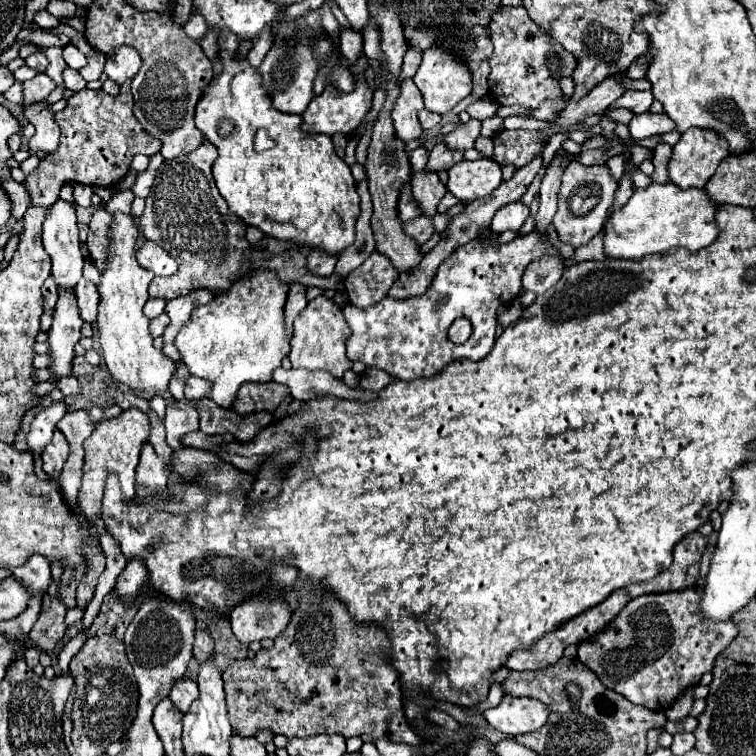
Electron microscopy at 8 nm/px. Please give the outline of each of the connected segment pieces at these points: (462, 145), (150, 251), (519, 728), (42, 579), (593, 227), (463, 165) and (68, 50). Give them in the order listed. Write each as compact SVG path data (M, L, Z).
M469 119L467 123L459 125L453 133L451 133L451 141L449 141L449 135L445 137L445 143L451 147L451 149L459 149L459 151L465 151L465 149L471 149L475 139L479 137L479 131L481 131L481 121L479 119Z
M145 241L137 249L137 261L141 263L143 269L155 273L155 275L173 275L177 271L175 259L157 243Z
M505 695L501 703L487 709L485 719L491 727L507 735L523 735L541 729L547 723L547 705L531 697L511 697Z
M31 555L25 565L19 569L11 569L17 579L23 581L23 585L29 587L31 595L43 595L47 591L47 585L51 581L51 571L49 571L49 561L45 555Z
M571 161L563 169L561 189L559 189L559 209L553 217L555 231L559 239L573 249L587 245L595 235L601 233L603 223L607 219L607 209L613 205L617 191L617 181L613 179L607 165L581 165L579 161Z
M463 159L453 165L447 175L447 191L463 203L471 203L479 197L485 197L501 185L501 165L493 159Z
M75 45L63 47L63 59L65 59L65 63L67 63L71 69L81 69L81 67L85 67L85 63L87 63L85 55L83 55Z

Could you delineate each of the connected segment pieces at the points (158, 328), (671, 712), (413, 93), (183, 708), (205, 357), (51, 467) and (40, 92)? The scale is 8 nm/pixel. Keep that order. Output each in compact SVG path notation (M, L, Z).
M161 313L159 317L151 319L151 325L149 325L151 335L153 335L153 337L161 337L163 331L165 331L165 327L167 327L167 323L169 323L169 315L167 315L167 313Z
M687 689L675 701L675 705L667 709L667 719L683 719L683 717L687 717L689 711L691 711L691 705L693 705L693 695L691 695L691 689Z
M403 79L401 83L401 95L395 101L393 107L393 123L395 123L395 133L399 139L403 141L411 141L421 137L423 127L419 125L417 113L423 109L423 99L419 89L415 87L415 83L411 79Z
M183 677L183 679L179 679L175 685L173 685L173 689L171 689L171 693L169 693L169 699L175 703L175 707L181 711L181 713L187 713L189 711L189 707L191 707L191 703L197 699L197 683L195 681L191 681L189 677Z
M261 271L249 273L247 277L235 281L229 291L215 297L211 303L201 305L193 311L191 321L181 329L175 339L175 347L179 349L181 361L187 365L191 375L207 379L211 383L211 393L207 395L223 409L231 409L231 403L237 399L237 391L247 381L271 381L271 375L277 367L281 367L281 359L289 353L289 337L283 325L283 305L287 299L287 285L279 283L275 273L269 271L267 281L249 281L253 275Z
M55 431L53 435L53 441L45 447L41 459L43 459L43 469L45 473L51 477L51 479L57 479L65 461L67 461L67 455L69 455L69 445L67 441L63 439L63 433L61 431Z
M39 73L37 77L33 77L31 81L23 83L23 105L31 105L31 103L39 103L45 101L47 95L55 89L53 79L49 79L45 73Z

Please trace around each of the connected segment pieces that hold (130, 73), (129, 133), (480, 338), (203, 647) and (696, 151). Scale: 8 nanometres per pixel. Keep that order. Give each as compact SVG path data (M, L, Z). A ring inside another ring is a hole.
M121 45L107 57L105 73L109 79L113 79L117 85L121 85L125 79L133 79L135 73L139 71L139 67L141 67L139 53L129 45Z
M131 81L121 85L119 95L109 95L103 89L83 89L67 99L67 107L55 113L55 121L61 129L59 149L41 159L37 171L27 175L25 187L31 197L31 205L49 207L59 199L59 189L65 181L83 183L91 187L115 187L127 175L133 155L153 155L161 149L159 139L143 131L143 125L133 115Z
M535 231L509 243L473 239L463 247L457 247L439 265L437 275L423 297L405 301L385 297L369 309L345 305L343 315L351 329L347 357L351 361L363 361L367 367L383 369L391 377L403 381L435 375L455 359L465 357L479 361L487 357L495 345L495 315L499 305L513 301L521 293L523 269L543 253L557 251L549 243L543 243ZM457 317L467 317L473 323L473 333L463 345L455 345L447 335L451 321Z
M199 629L199 631L197 631L197 641L195 641L195 647L193 647L195 659L197 659L197 661L207 659L211 651L213 651L213 637L209 635L207 629Z
M687 129L679 143L673 147L673 155L669 159L669 181L673 185L677 185L679 189L691 189L691 187L697 187L697 189L703 189L705 183L713 177L715 169L719 167L719 163L727 157L727 141L721 139L715 131L709 131L709 129Z

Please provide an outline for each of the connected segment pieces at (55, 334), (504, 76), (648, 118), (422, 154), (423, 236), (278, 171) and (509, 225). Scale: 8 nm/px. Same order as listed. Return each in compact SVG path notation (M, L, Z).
M59 291L59 301L53 313L53 325L49 329L49 369L53 371L53 379L59 381L71 375L71 361L73 361L73 347L81 339L81 325L83 319L77 309L77 299L73 291Z
M499 7L499 11L491 17L489 33L495 45L489 59L489 95L493 101L497 99L501 105L525 105L535 109L541 101L563 95L559 89L559 77L571 75L577 61L529 19L525 7Z
M651 111L635 115L629 123L633 141L641 141L651 135L661 135L661 133L673 131L675 127L675 123L671 123L671 119L665 113L651 113Z
M417 147L409 153L409 161L411 161L411 167L413 171L419 171L419 169L425 169L427 165L427 157L429 157L429 151L425 147Z
M421 215L421 217L415 217L411 221L405 223L405 233L415 239L417 243L425 243L431 239L431 235L435 233L433 229L433 217L429 215Z
M223 31L219 35L219 57L223 61L223 73L213 79L201 101L197 103L195 123L199 131L217 147L219 157L213 163L213 177L221 197L229 209L251 227L261 229L267 237L279 241L291 241L305 249L319 249L329 255L339 255L355 241L355 221L361 213L359 195L355 191L355 179L349 165L337 157L329 135L307 135L301 131L301 117L279 113L271 107L271 99L261 87L261 77L247 61L235 61L233 53L239 47L239 39Z
M515 201L507 207L501 207L493 221L491 221L491 231L493 233L503 233L507 229L513 229L513 231L519 231L519 227L523 225L523 221L527 219L529 215L529 207L523 205L521 201Z

